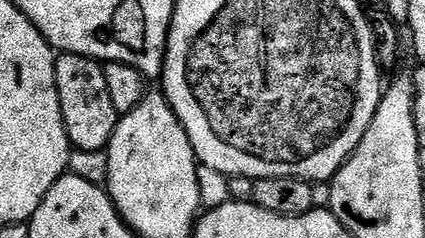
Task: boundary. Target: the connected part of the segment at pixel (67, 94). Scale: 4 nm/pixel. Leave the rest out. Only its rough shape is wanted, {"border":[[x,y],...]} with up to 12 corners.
{"border":[[61,54],[57,91],[74,150],[105,150],[119,121],[104,65]]}

